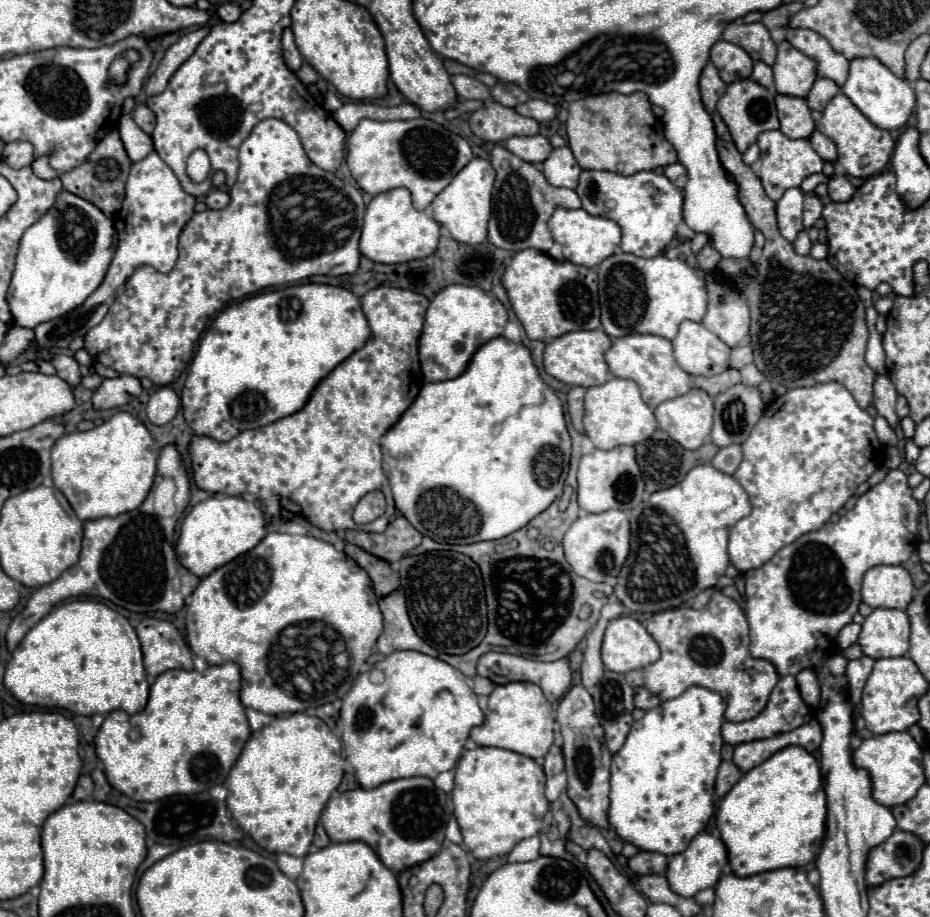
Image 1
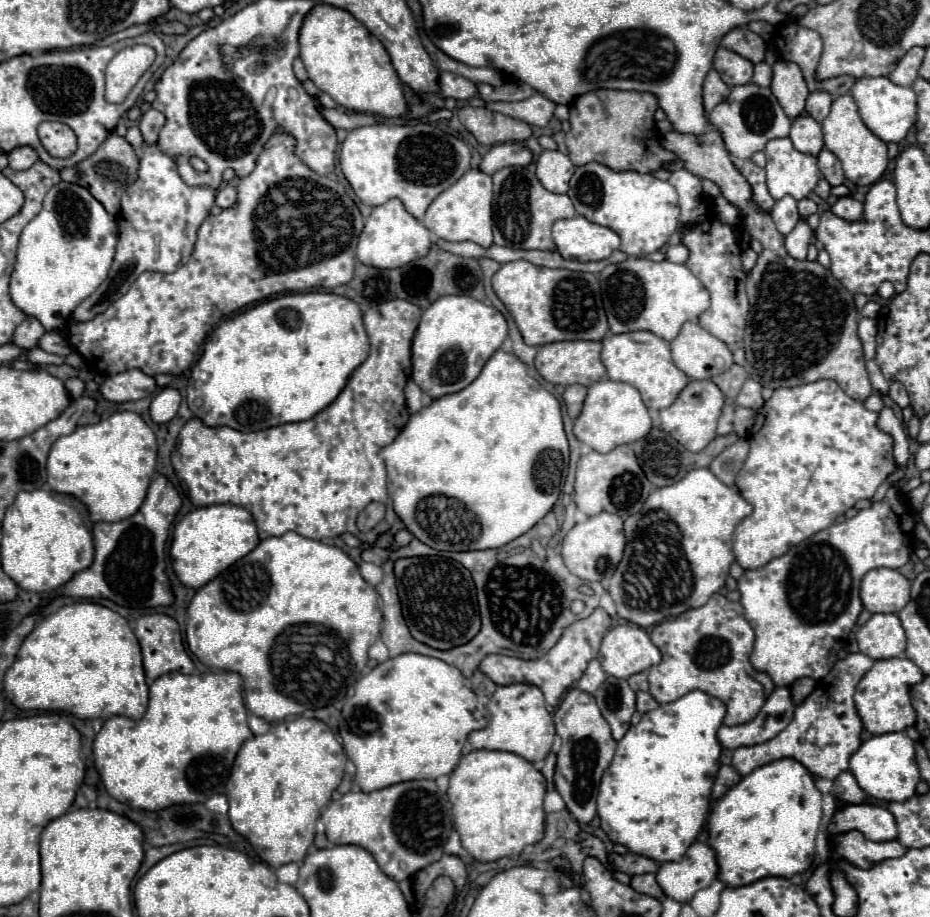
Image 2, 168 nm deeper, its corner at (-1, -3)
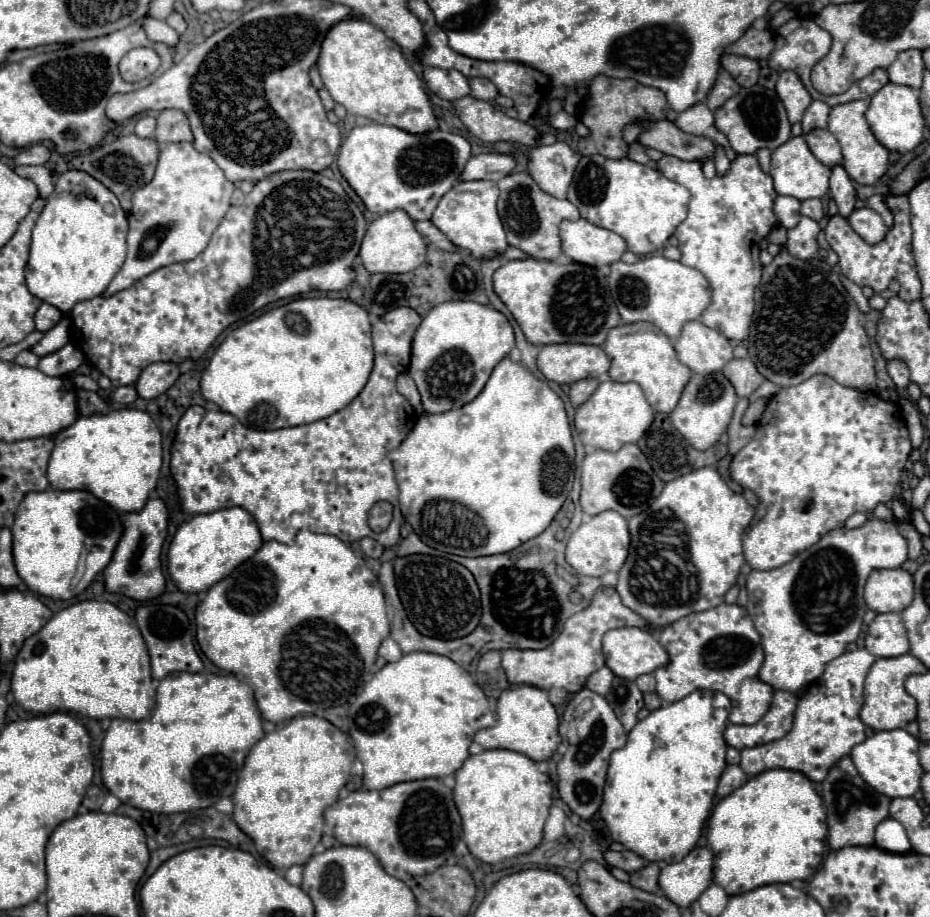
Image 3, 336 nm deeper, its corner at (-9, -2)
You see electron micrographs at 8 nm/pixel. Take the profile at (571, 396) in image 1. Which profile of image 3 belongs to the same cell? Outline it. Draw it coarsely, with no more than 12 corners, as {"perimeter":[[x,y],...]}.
{"perimeter":[[597,378],[571,384],[569,400],[577,408],[599,386]]}

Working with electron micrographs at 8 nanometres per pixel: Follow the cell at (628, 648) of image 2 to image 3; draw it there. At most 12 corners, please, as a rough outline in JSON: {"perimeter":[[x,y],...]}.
{"perimeter":[[641,628],[603,636],[611,672],[635,680],[669,662]]}

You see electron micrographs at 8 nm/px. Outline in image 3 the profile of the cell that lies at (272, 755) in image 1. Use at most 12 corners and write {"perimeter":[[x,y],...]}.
{"perimeter":[[317,716],[263,722],[231,796],[275,870],[311,858],[355,752]]}

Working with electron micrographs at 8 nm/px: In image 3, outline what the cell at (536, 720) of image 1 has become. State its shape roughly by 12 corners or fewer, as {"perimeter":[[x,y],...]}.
{"perimeter":[[509,686],[497,724],[473,736],[535,762],[557,750],[559,716],[545,690]]}

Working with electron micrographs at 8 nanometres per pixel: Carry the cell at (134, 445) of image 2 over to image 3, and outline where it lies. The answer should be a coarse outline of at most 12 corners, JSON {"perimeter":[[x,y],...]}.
{"perimeter":[[143,410],[79,416],[47,480],[139,512],[163,463]]}

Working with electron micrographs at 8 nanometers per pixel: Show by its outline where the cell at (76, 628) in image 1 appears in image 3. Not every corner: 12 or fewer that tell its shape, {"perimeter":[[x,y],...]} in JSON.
{"perimeter":[[83,600],[23,642],[11,692],[31,714],[143,720],[137,622]]}

